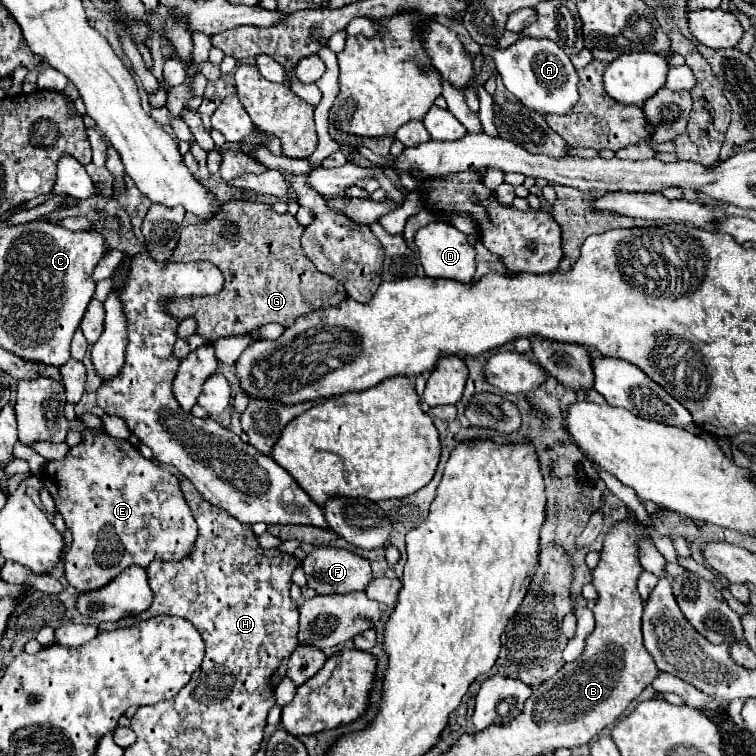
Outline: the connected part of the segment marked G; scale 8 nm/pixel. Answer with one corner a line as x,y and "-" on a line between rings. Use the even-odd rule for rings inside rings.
231,199
221,209
223,213
219,213
219,217
211,217
211,221
183,227
179,233
179,245
173,251
173,255
167,259
167,263
209,261
217,265
225,277
225,285
217,297
215,295
213,297
177,297
167,301
167,313
171,313
175,319
183,321
187,317
193,317
197,321
195,333
203,335
207,345
215,343
221,337
247,335
253,329
267,323
279,323
283,327
289,327
295,321
295,317
315,309
335,307
347,297
343,285
333,277
319,273
315,265
309,261
309,257
303,253
299,243
303,227
297,223
297,219
291,213
279,215
269,205
253,203
245,199
-
223,225
235,225
237,233
235,235
223,233

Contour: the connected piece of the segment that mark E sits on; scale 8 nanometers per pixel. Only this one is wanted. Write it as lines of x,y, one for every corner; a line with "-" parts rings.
83,431
83,437
85,441
71,447
65,459
45,463
41,471
47,491
73,533
73,543
63,557
69,585
81,593
95,591
129,565
147,567
153,559
185,559
197,539
197,525
179,489
179,479
145,459
137,447
125,439
113,439
107,433
91,435
91,431

